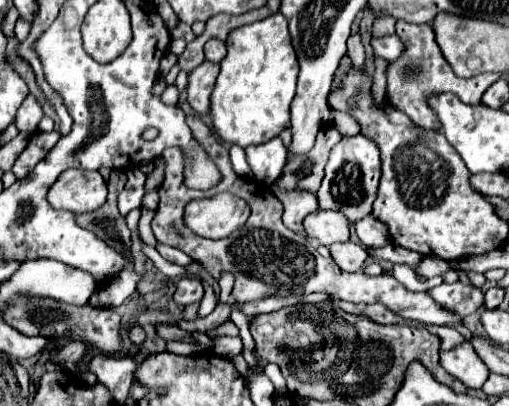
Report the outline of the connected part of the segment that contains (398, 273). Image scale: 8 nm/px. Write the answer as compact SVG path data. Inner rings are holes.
M394 265L394 273L392 273L408 291L426 291L426 287L436 287L442 283L442 277L436 279L428 279L428 281L418 281L416 273L408 267L408 265Z

